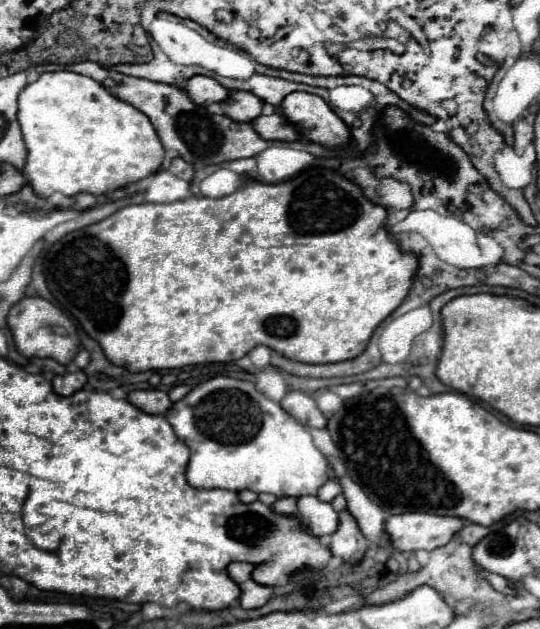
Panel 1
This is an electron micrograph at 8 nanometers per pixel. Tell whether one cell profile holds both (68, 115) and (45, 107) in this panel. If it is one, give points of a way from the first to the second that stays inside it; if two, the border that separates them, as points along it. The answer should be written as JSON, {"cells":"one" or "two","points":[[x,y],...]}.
{"cells":"one","points":[[56,118]]}

